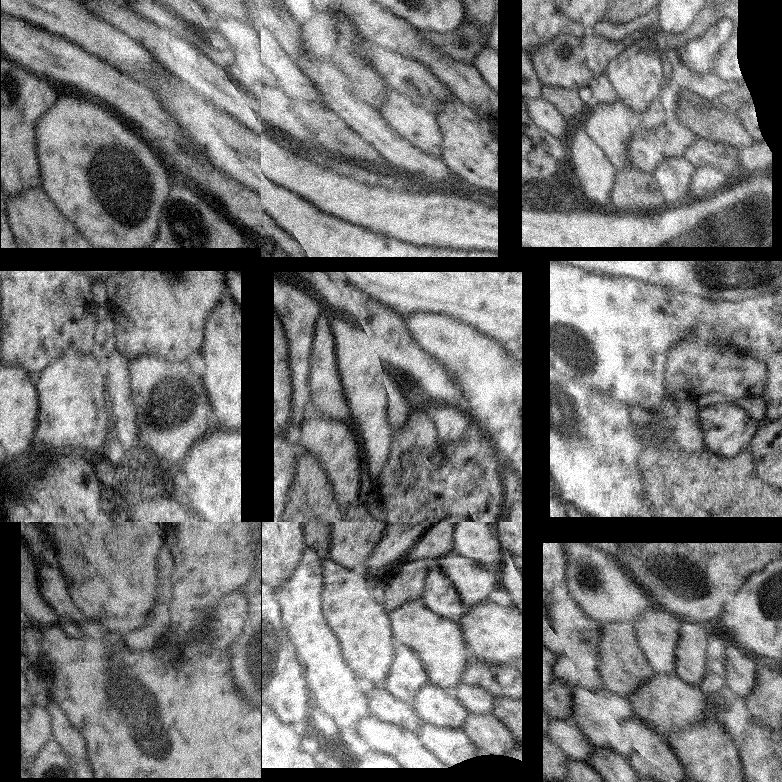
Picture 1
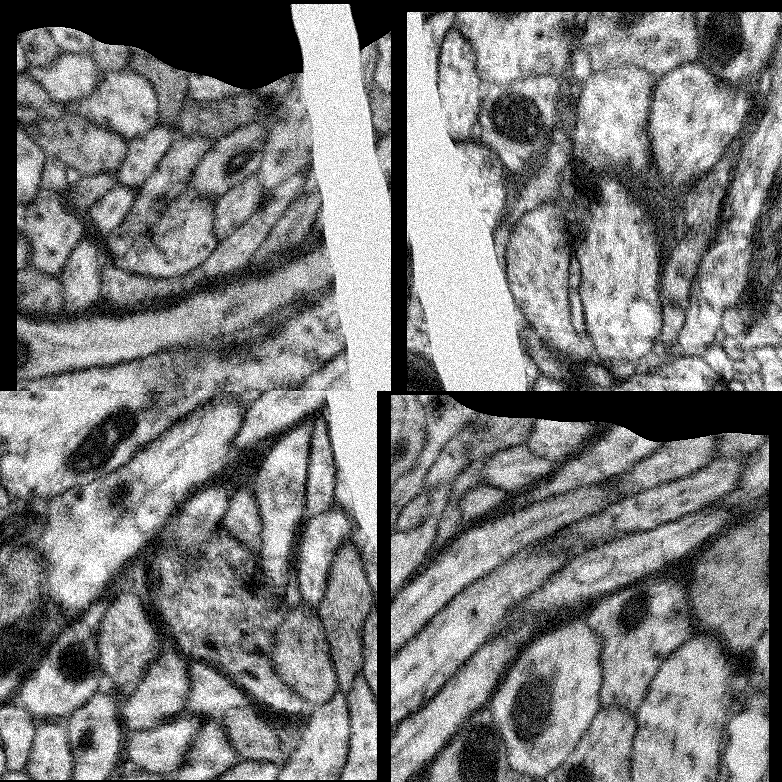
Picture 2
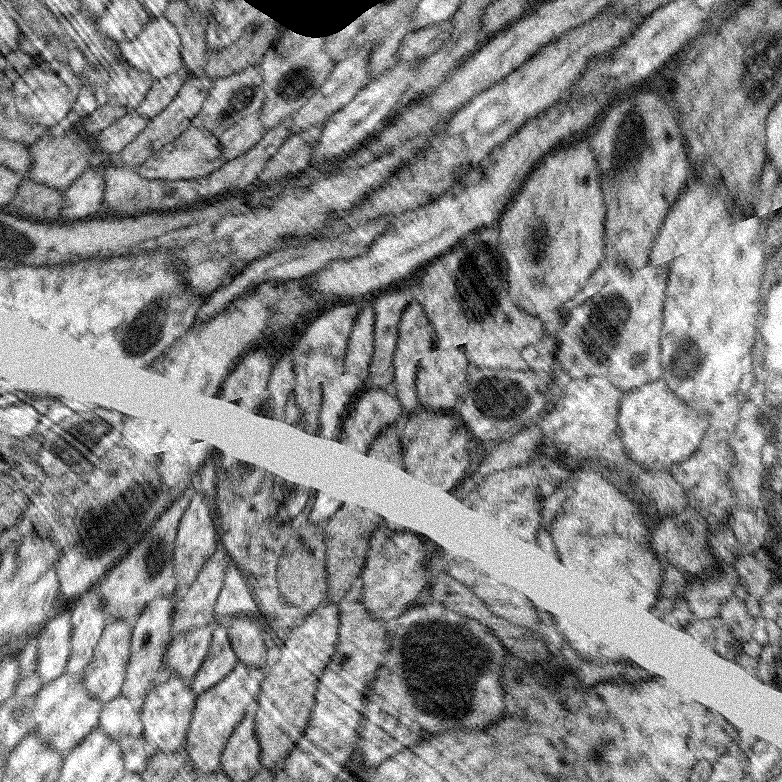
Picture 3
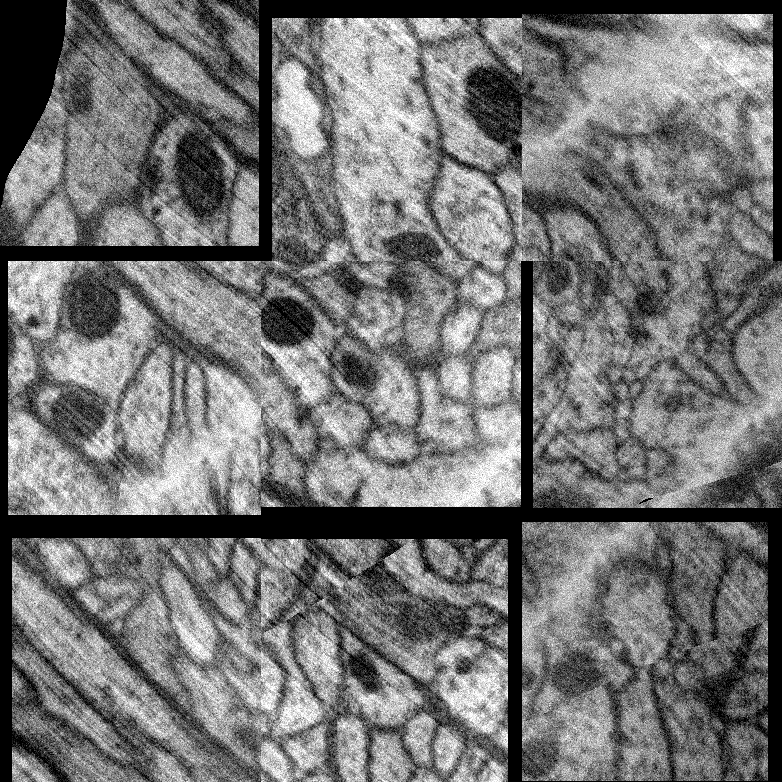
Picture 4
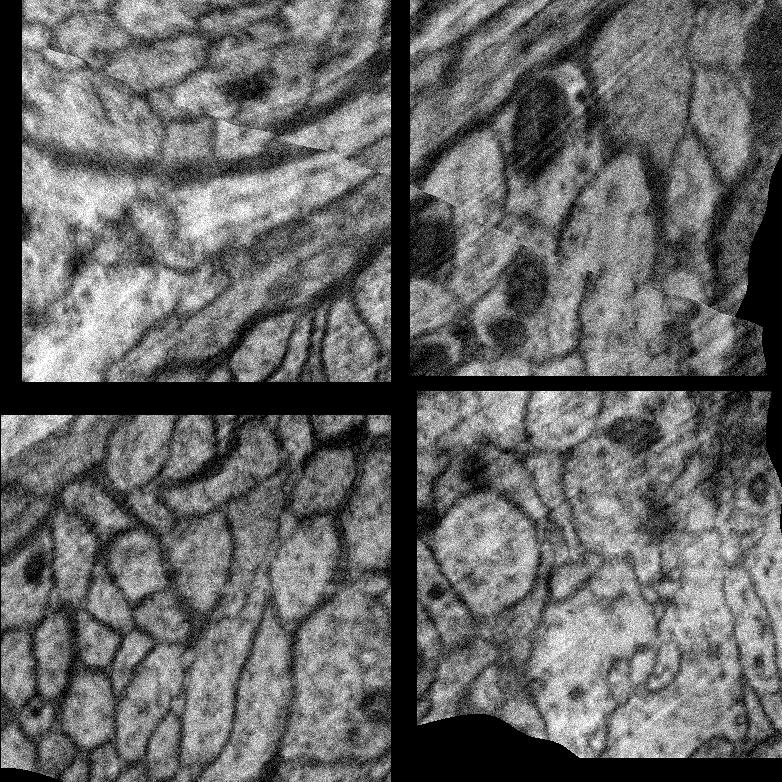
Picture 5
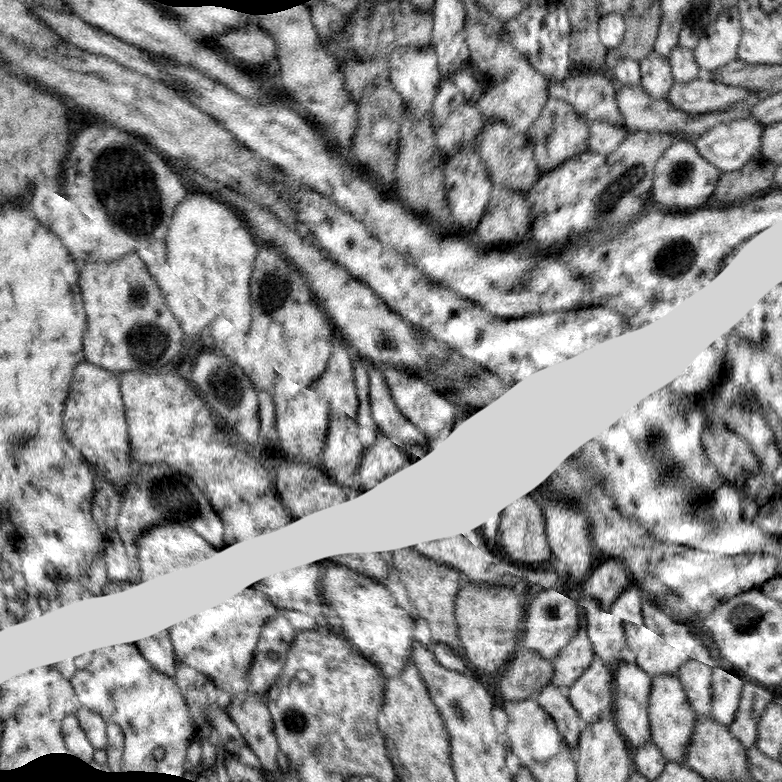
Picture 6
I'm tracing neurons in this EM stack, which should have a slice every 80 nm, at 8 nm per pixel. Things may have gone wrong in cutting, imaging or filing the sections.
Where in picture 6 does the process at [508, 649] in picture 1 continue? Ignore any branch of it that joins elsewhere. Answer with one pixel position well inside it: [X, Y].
[602, 765]

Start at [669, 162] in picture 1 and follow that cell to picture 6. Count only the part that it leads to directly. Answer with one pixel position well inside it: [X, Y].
[781, 143]

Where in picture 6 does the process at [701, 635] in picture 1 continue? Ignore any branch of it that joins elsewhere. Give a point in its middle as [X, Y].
[725, 683]

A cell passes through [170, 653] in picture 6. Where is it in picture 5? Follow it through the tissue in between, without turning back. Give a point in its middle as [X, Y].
[566, 580]

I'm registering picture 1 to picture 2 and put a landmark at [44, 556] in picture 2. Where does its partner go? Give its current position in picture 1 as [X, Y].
[621, 464]

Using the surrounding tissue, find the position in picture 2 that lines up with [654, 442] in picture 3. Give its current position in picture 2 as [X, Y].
[673, 158]

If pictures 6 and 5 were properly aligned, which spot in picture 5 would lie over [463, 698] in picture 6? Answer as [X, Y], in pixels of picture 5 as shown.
[219, 651]

